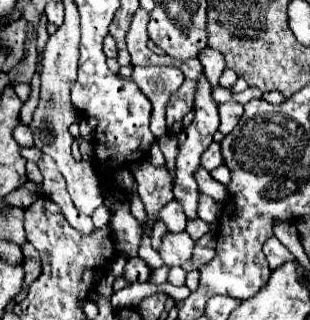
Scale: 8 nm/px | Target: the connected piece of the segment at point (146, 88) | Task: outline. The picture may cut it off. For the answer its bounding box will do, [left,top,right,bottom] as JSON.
[132,67,184,137]

